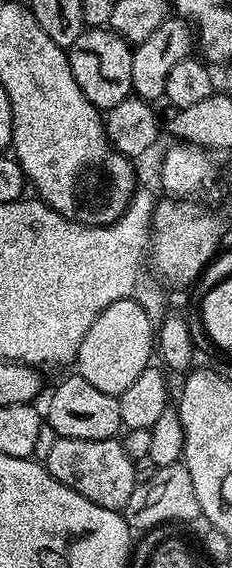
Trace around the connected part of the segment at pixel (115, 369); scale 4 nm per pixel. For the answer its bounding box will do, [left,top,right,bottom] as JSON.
[77,298,157,396]

